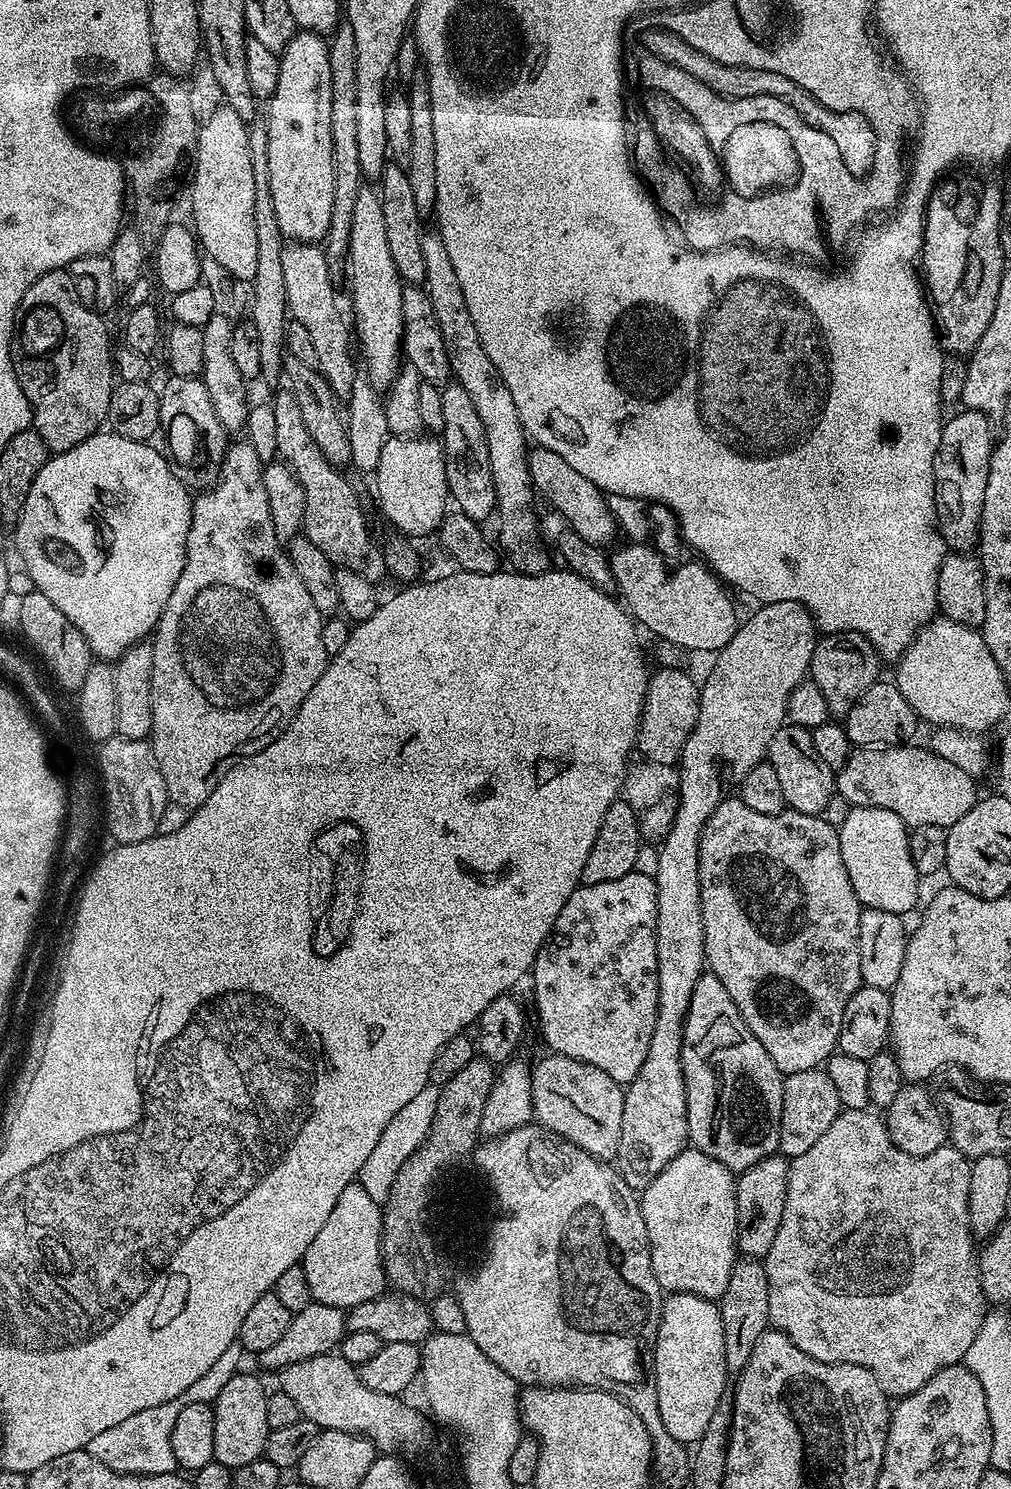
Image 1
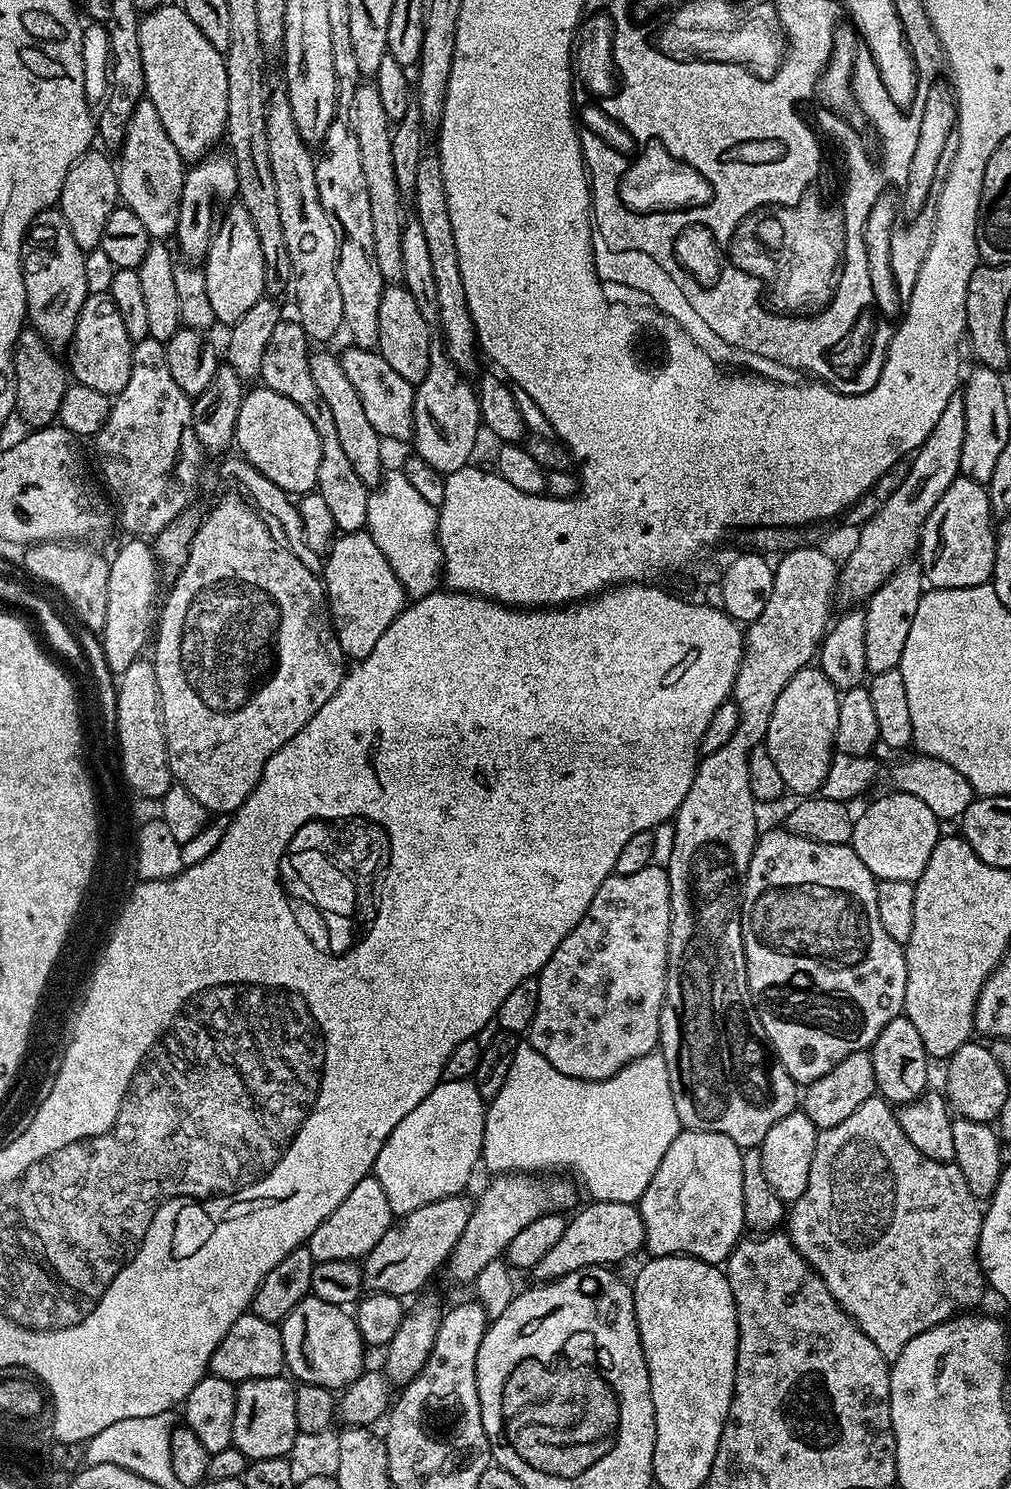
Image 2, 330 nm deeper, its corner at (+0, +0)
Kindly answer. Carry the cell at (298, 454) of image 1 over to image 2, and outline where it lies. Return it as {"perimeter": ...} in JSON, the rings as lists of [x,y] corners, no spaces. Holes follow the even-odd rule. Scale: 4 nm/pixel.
{"perimeter":[[[282,318],[270,333],[270,342],[266,342],[266,354],[262,354],[259,379],[263,387],[282,394],[282,398],[290,398],[290,402],[294,402],[294,406],[298,406],[302,414],[310,418],[314,430],[318,430],[318,438],[322,442],[322,462],[318,462],[318,482],[315,491],[322,494],[341,533],[358,532],[367,522],[367,500],[370,489],[362,482],[362,478],[358,478],[358,474],[354,474],[346,453],[338,443],[338,430],[334,430],[334,418],[330,414],[330,406],[322,402],[322,394],[318,394],[318,385],[310,375],[309,355],[310,341],[299,319]]]}

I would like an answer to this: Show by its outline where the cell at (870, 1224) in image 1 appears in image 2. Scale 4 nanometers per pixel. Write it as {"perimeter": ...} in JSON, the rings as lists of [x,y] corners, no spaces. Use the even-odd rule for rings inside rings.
{"perimeter":[[[877,1094],[866,1098],[866,1102],[862,1102],[862,1106],[858,1106],[858,1110],[854,1110],[854,1114],[850,1114],[850,1118],[845,1118],[843,1122],[838,1122],[838,1126],[830,1126],[829,1128],[819,1129],[816,1133],[816,1145],[814,1146],[814,1162],[810,1162],[810,1182],[806,1182],[806,1190],[802,1190],[802,1198],[791,1201],[790,1211],[786,1216],[786,1231],[788,1237],[794,1242],[796,1249],[802,1254],[802,1258],[806,1258],[806,1262],[816,1273],[822,1278],[822,1282],[826,1282],[826,1290],[838,1302],[838,1306],[842,1306],[842,1310],[850,1317],[850,1319],[860,1327],[862,1334],[866,1334],[866,1338],[870,1338],[870,1342],[874,1342],[874,1346],[878,1346],[878,1350],[882,1350],[882,1354],[889,1362],[898,1358],[898,1354],[902,1354],[902,1350],[906,1350],[906,1342],[910,1342],[910,1338],[918,1338],[918,1334],[922,1334],[926,1330],[930,1330],[934,1326],[938,1326],[943,1320],[951,1320],[957,1314],[967,1313],[986,1293],[986,1281],[984,1272],[980,1268],[980,1257],[978,1249],[980,1247],[980,1231],[982,1230],[982,1208],[978,1205],[978,1197],[970,1190],[970,1186],[966,1186],[966,1178],[962,1178],[962,1170],[955,1162],[938,1162],[926,1158],[926,1154],[922,1154],[922,1150],[918,1150],[918,1146],[914,1146],[910,1142],[910,1138],[906,1138],[906,1134],[902,1134],[902,1126],[898,1126],[898,1118],[896,1117],[893,1105],[889,1104],[883,1096]]]}

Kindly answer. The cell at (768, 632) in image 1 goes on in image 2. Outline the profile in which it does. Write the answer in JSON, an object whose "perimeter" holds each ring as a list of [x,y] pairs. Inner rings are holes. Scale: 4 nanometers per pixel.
{"perimeter":[[[957,394],[946,402],[946,406],[942,409],[942,415],[938,417],[938,423],[934,425],[934,430],[930,430],[926,442],[922,442],[922,446],[917,448],[911,457],[909,473],[906,474],[906,478],[903,479],[898,490],[895,490],[894,494],[882,503],[882,508],[873,517],[859,525],[860,541],[855,546],[850,558],[846,558],[842,563],[838,572],[839,599],[841,596],[844,600],[867,601],[868,597],[874,595],[878,590],[878,586],[882,586],[882,582],[911,557],[908,555],[911,552],[913,555],[917,551],[920,542],[920,528],[924,524],[924,519],[928,517],[930,510],[934,510],[938,498],[942,498],[942,494],[956,481],[957,476],[961,475],[962,442],[965,438],[966,406],[963,395]]]}

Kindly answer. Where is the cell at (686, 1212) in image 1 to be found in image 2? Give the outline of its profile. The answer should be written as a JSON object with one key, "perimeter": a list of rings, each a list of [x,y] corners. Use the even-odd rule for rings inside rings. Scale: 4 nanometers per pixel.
{"perimeter":[[[682,1130],[670,1142],[666,1158],[638,1201],[644,1223],[644,1248],[652,1256],[692,1256],[707,1264],[723,1265],[745,1235],[742,1210],[742,1150],[726,1134]]]}

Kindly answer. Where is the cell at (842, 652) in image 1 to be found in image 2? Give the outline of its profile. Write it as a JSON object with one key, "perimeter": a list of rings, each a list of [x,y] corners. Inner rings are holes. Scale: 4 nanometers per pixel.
{"perimeter":[[[905,562],[878,586],[874,595],[863,605],[865,616],[865,666],[869,673],[899,668],[902,650],[906,650],[906,637],[910,634],[910,622],[918,610],[918,602],[926,591],[926,581],[919,563]]]}

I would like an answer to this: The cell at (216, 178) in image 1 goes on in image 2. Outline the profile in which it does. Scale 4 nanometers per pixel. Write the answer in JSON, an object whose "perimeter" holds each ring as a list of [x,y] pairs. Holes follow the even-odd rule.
{"perimeter":[[[165,3],[164,7],[149,12],[140,21],[140,40],[142,68],[145,71],[145,93],[150,102],[154,102],[154,110],[158,110],[158,118],[162,118],[162,126],[166,134],[170,134],[170,142],[174,142],[174,150],[185,162],[199,162],[213,151],[216,143],[225,139],[227,126],[227,66],[225,57],[202,35],[202,30],[190,22],[183,7]]]}

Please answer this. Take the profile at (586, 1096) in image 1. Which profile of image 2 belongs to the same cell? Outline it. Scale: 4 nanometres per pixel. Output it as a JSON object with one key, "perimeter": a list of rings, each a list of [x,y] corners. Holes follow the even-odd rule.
{"perimeter":[[[500,1174],[484,1188],[480,1197],[475,1197],[470,1222],[462,1230],[462,1238],[448,1255],[443,1275],[448,1275],[456,1284],[471,1285],[490,1266],[490,1262],[501,1259],[508,1252],[508,1244],[522,1228],[548,1213],[559,1213],[576,1200],[576,1192],[564,1180],[548,1180],[540,1174]]]}

